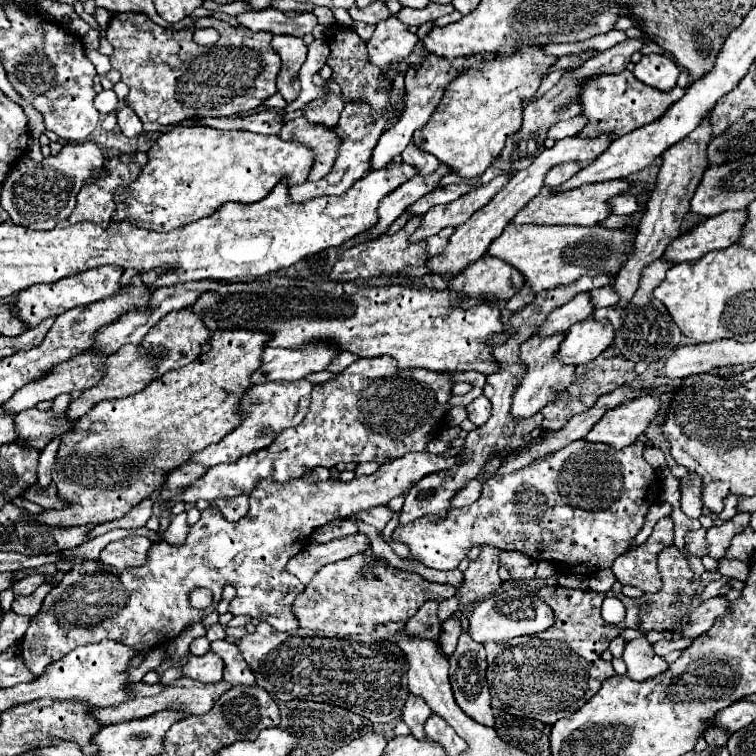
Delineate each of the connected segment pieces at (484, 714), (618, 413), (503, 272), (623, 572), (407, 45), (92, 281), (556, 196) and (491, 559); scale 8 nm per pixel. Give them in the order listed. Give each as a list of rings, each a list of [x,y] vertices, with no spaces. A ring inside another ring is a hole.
[[[465,614],[461,619],[462,633],[459,637],[459,643],[457,643],[455,653],[449,657],[449,665],[451,665],[451,669],[449,669],[449,681],[451,681],[451,689],[453,689],[457,705],[469,717],[473,717],[475,721],[491,727],[493,725],[493,711],[491,711],[491,705],[489,705],[491,697],[489,697],[489,689],[487,689],[487,681],[485,681],[485,669],[487,669],[485,647],[483,647],[483,643],[473,641],[471,635],[467,633],[468,616],[469,614]]]
[[[651,395],[635,397],[635,401],[625,401],[623,405],[609,409],[609,413],[605,413],[601,421],[597,421],[585,435],[585,441],[605,443],[613,449],[629,447],[641,433],[645,433],[649,421],[655,417],[657,411],[659,401]]]
[[[483,255],[463,273],[451,279],[449,291],[459,295],[457,305],[469,309],[481,303],[495,303],[511,299],[523,287],[523,275],[501,259]]]
[[[663,517],[661,521],[657,521],[651,537],[643,545],[615,559],[611,569],[617,581],[621,581],[623,585],[639,587],[641,591],[651,593],[659,591],[661,577],[657,571],[657,555],[663,547],[671,543],[673,543],[673,521],[669,517]]]
[[[397,17],[379,21],[373,37],[367,41],[369,61],[379,69],[389,71],[391,61],[409,57],[417,41],[417,35],[409,33],[407,25],[403,25]]]
[[[107,265],[107,267],[99,267],[99,269],[87,269],[79,275],[73,277],[65,277],[63,281],[55,281],[51,285],[31,285],[23,291],[17,293],[17,299],[13,301],[11,311],[27,321],[29,327],[35,327],[39,321],[43,321],[45,317],[51,315],[61,315],[73,307],[79,305],[89,305],[95,301],[101,301],[103,297],[113,297],[115,293],[119,293],[119,277],[121,277],[123,269],[117,269],[115,265]]]
[[[603,181],[599,185],[581,185],[579,189],[569,191],[553,191],[551,187],[543,187],[533,201],[529,201],[511,223],[535,223],[535,225],[595,225],[611,215],[607,201],[615,195],[621,195],[627,189],[627,181]]]
[[[481,545],[479,557],[465,571],[465,581],[461,587],[461,601],[459,601],[461,609],[501,587],[501,579],[497,575],[499,553],[501,549],[491,549],[491,545]]]

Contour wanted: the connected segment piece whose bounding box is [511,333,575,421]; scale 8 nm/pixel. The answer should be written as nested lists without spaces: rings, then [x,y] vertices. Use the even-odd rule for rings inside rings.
[[[563,333],[539,339],[539,337],[529,337],[521,347],[519,347],[519,359],[525,363],[525,375],[521,377],[521,383],[515,387],[513,393],[513,405],[511,405],[511,417],[515,421],[521,421],[525,417],[531,417],[543,409],[555,397],[555,393],[567,389],[573,381],[575,365],[563,365],[553,357],[553,353],[559,349],[559,343],[563,341]]]

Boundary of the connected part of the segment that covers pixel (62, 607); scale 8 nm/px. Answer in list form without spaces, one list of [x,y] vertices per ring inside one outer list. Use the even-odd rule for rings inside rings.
[[[407,453],[395,461],[389,461],[387,465],[381,465],[373,475],[367,477],[355,477],[349,483],[343,481],[321,481],[319,485],[303,483],[301,479],[289,481],[287,485],[271,483],[271,481],[261,481],[255,491],[249,495],[249,513],[235,521],[229,523],[223,519],[219,509],[209,507],[201,513],[201,519],[191,525],[189,537],[185,539],[183,545],[169,545],[167,541],[153,543],[151,553],[147,553],[147,561],[141,567],[135,569],[111,569],[111,565],[103,565],[101,561],[81,561],[73,565],[69,573],[65,573],[63,581],[57,583],[47,597],[43,599],[41,611],[31,617],[29,629],[23,637],[21,643],[21,657],[27,665],[27,669],[39,677],[45,667],[51,661],[61,659],[67,655],[71,649],[77,645],[89,645],[89,643],[99,643],[101,639],[113,639],[119,641],[135,651],[145,651],[155,645],[163,645],[171,639],[175,639],[181,631],[185,631],[189,625],[205,619],[211,615],[221,601],[221,591],[223,585],[235,585],[237,594],[235,599],[229,604],[229,612],[233,616],[251,617],[257,621],[267,621],[275,629],[281,631],[293,631],[299,627],[299,621],[293,617],[293,601],[299,593],[303,593],[305,585],[291,573],[285,571],[285,565],[291,557],[295,557],[303,549],[303,539],[307,543],[309,535],[317,529],[323,527],[335,519],[347,519],[355,513],[367,511],[377,505],[387,505],[393,497],[407,493],[413,483],[417,483],[421,477],[429,473],[439,473],[455,465],[455,457],[441,457],[441,455],[431,455],[431,453]],[[195,587],[207,587],[213,591],[213,605],[207,609],[193,609],[187,601],[187,595]]]

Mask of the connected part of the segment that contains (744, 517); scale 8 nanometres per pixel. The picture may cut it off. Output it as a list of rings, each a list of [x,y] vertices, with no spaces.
[[[737,513],[733,519],[725,521],[721,527],[707,529],[707,537],[705,539],[707,539],[709,557],[719,561],[725,555],[725,549],[729,547],[731,539],[749,525],[749,517],[751,517],[751,513]]]

